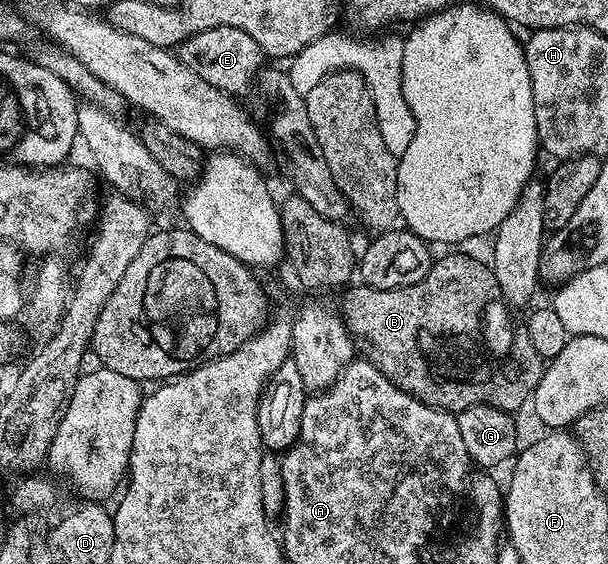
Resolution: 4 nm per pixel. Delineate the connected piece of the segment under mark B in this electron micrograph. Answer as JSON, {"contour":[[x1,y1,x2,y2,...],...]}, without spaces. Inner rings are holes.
{"contour":[[447,255,444,259,436,258,431,264,429,273,421,281,417,281,417,285,409,285,401,289,373,289,362,285,351,285,342,292,342,295,344,294,343,307,341,306,343,321,347,325,347,330,361,344,362,350,364,347,368,351,364,352,369,356,371,362,378,367,381,373,385,373,385,377,389,377,389,381,393,381,393,385,397,385,402,391,430,407,440,407,443,411,458,413,470,407,485,405,508,413,515,413,515,410,523,402,526,404,532,398,538,382,542,379,545,368,544,360,534,353,515,355,515,327,511,324,512,308,501,293,501,285,497,285,494,270,484,260,483,263,471,255]]}

